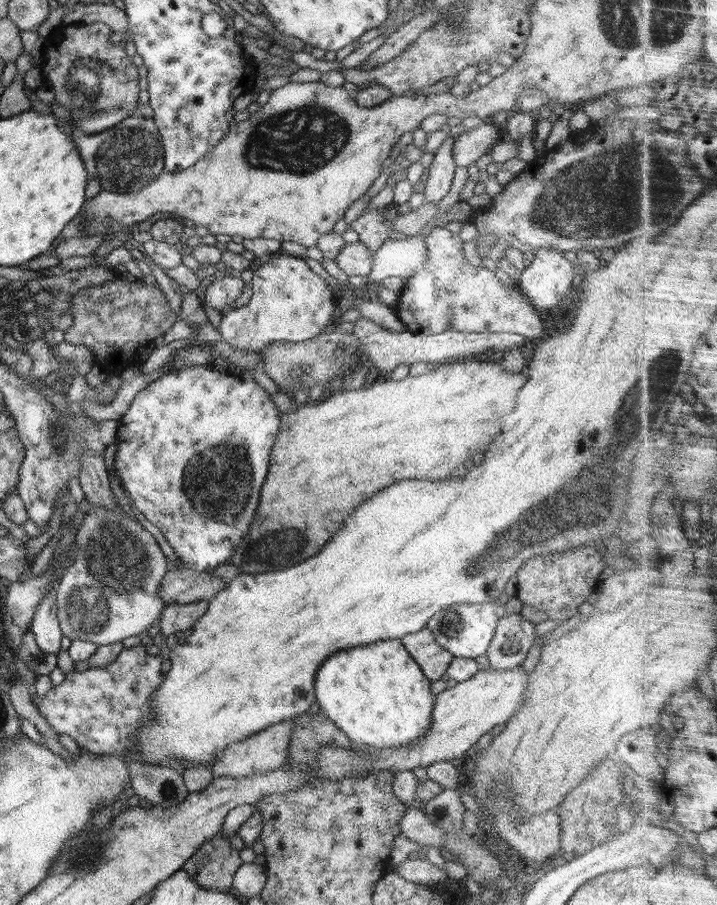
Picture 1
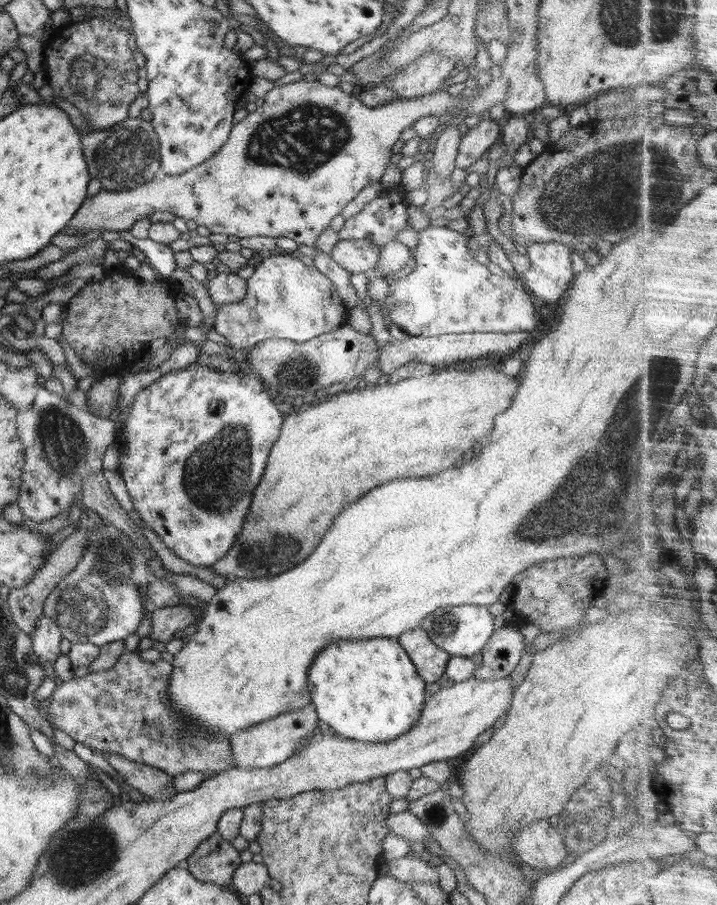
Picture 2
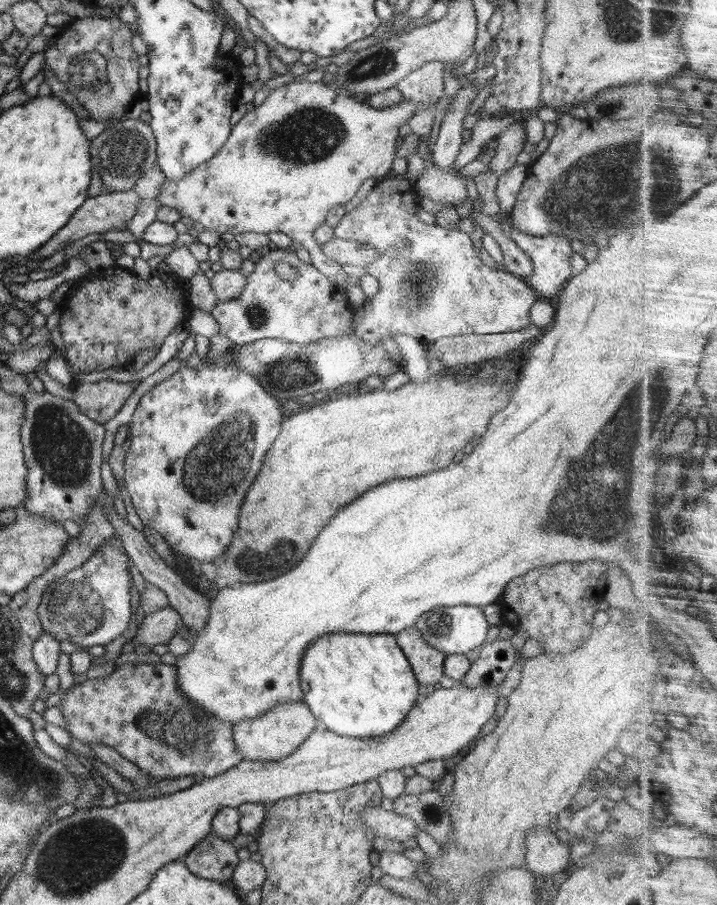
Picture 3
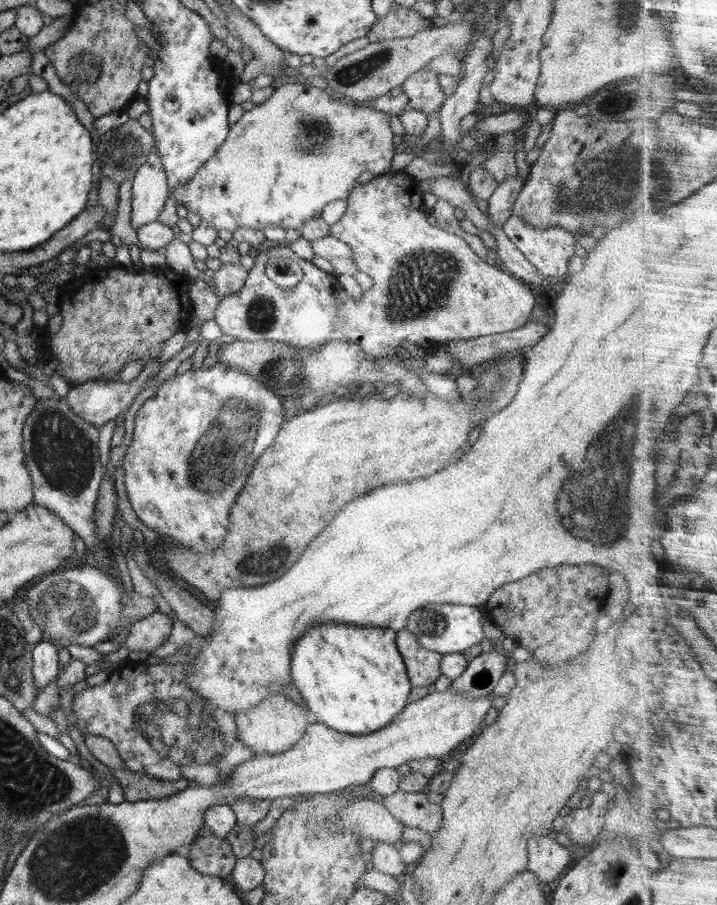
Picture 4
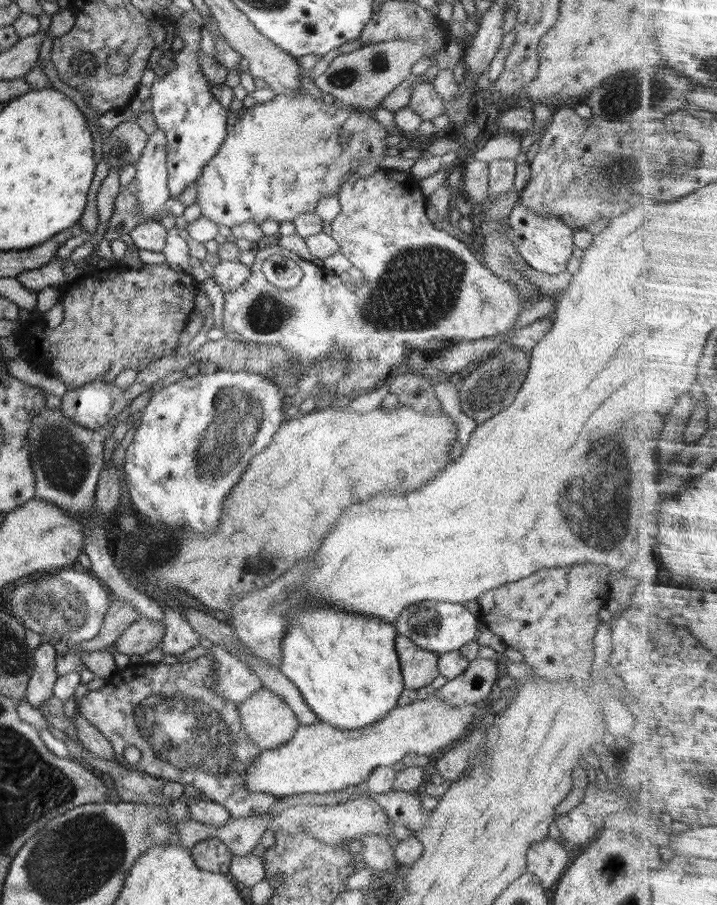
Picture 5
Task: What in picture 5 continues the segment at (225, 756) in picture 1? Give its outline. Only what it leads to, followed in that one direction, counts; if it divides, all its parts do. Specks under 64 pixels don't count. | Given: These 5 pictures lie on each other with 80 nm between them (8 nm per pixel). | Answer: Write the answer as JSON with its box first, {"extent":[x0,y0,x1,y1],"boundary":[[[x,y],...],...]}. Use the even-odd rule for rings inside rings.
{"extent":[237,689,301,750],"boundary":[[[268,689],[254,691],[237,706],[242,728],[260,750],[288,742],[301,725],[296,714],[280,695]]]}

